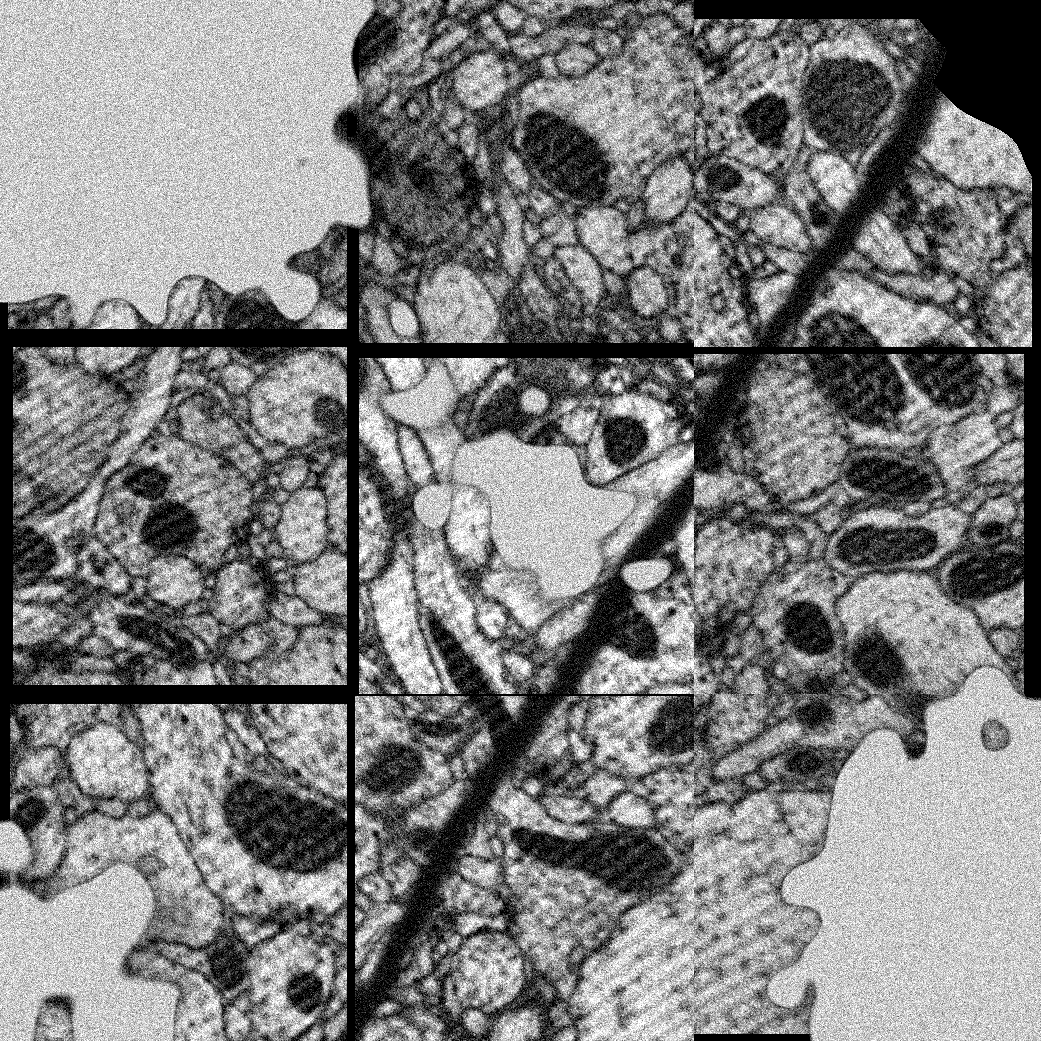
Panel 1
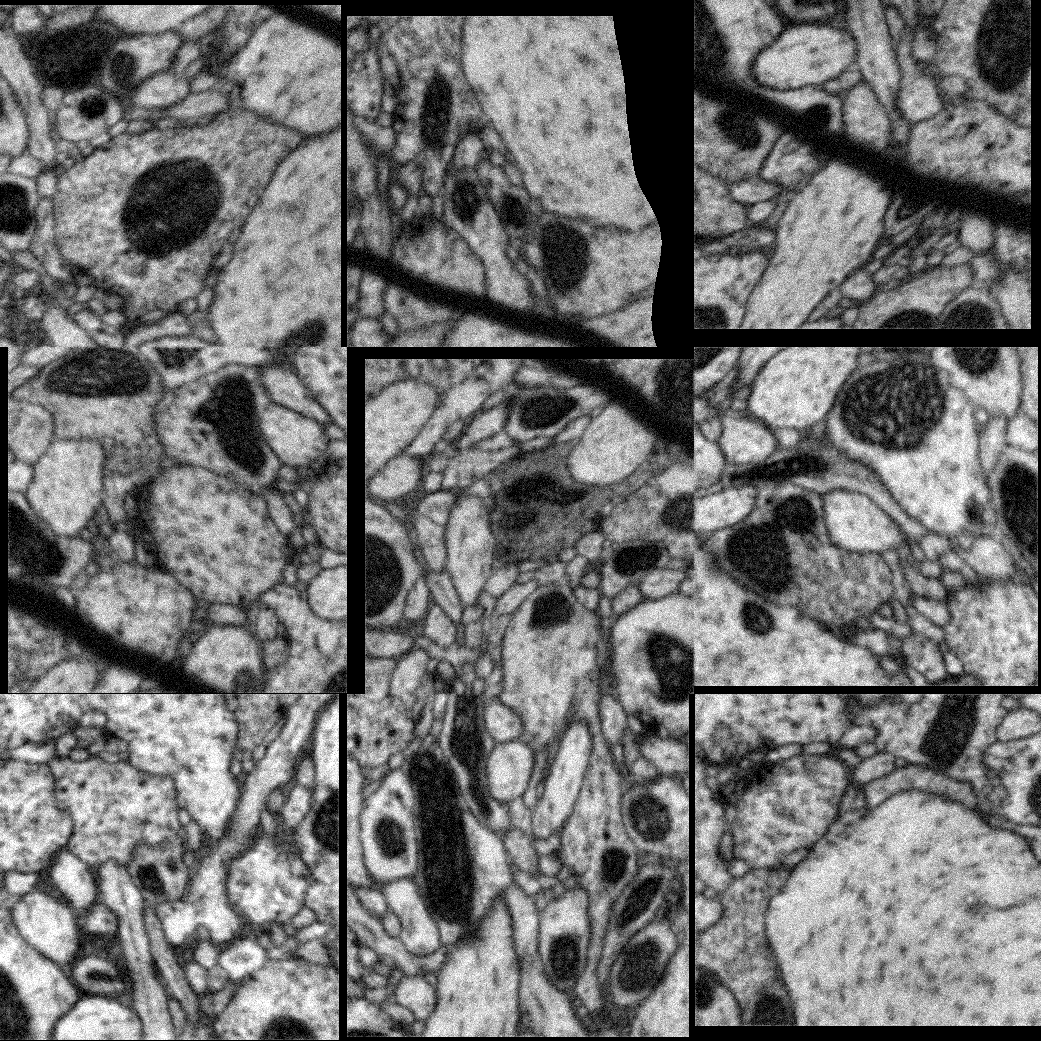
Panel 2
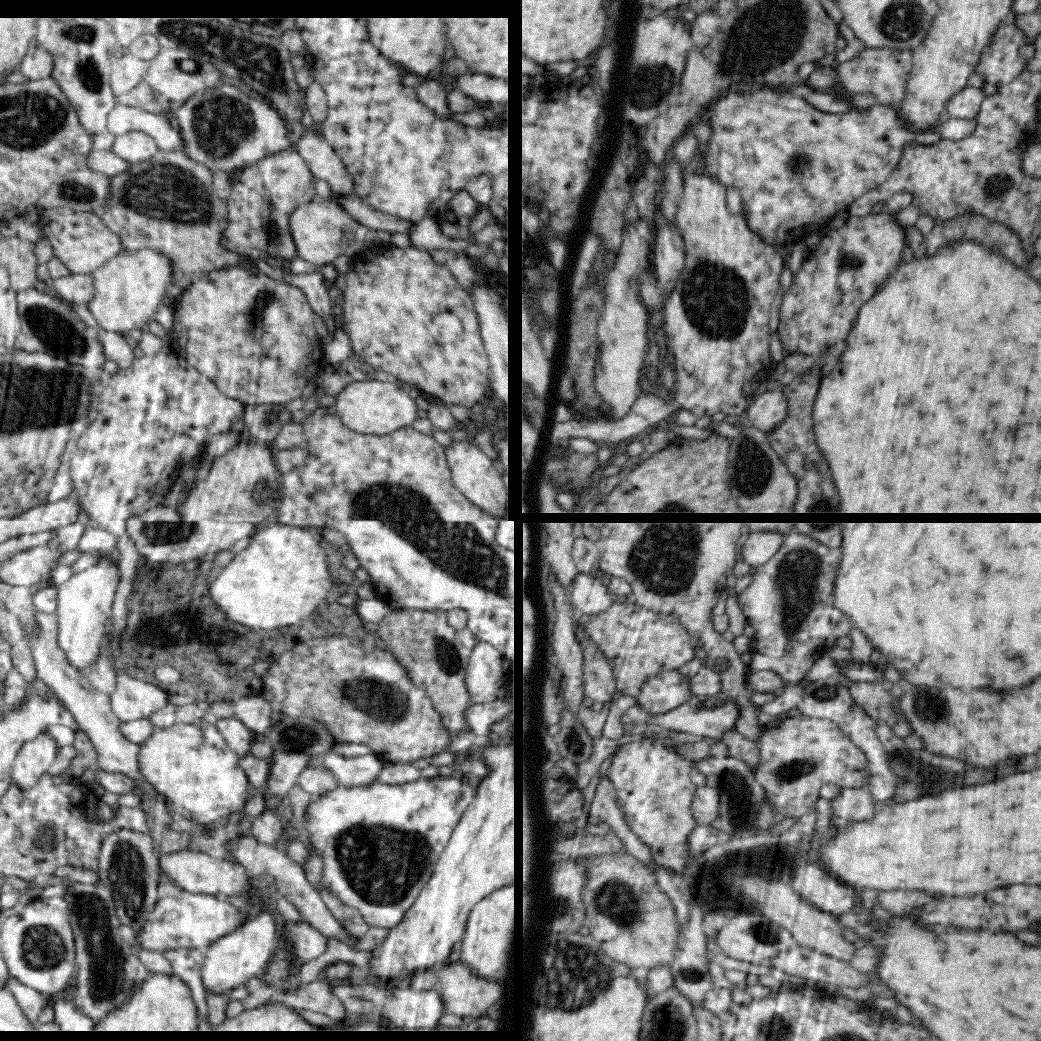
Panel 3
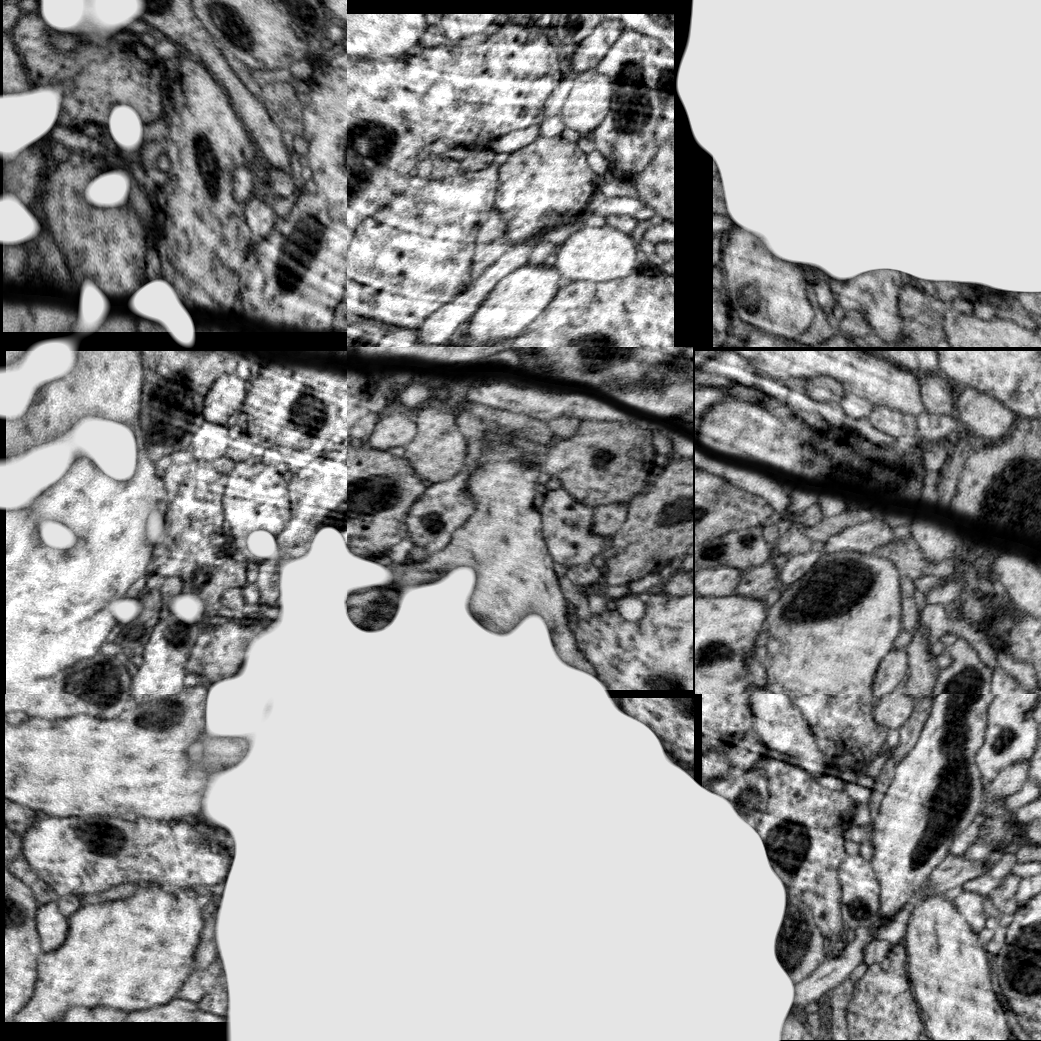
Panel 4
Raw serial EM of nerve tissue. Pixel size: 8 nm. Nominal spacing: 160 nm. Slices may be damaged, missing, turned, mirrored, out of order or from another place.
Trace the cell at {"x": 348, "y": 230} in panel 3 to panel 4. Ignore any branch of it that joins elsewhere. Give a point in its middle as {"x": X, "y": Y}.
{"x": 589, "y": 102}

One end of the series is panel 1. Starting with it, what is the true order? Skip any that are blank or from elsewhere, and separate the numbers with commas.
1, 4, 2, 3

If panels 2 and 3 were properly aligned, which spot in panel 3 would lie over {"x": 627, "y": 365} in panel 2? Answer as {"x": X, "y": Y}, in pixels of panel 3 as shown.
{"x": 301, "y": 481}

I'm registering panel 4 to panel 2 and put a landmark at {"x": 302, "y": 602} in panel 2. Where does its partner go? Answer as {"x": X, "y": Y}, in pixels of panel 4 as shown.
{"x": 622, "y": 249}

